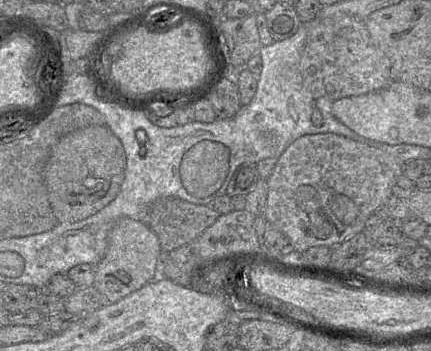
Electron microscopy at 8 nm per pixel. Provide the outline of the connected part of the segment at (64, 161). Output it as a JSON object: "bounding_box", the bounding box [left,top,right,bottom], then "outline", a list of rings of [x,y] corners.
{"bounding_box":[44,125,126,222],"outline":[[[90,125],[62,136],[44,168],[51,209],[60,222],[76,222],[115,199],[124,181],[126,153],[120,139],[104,125]]]}

